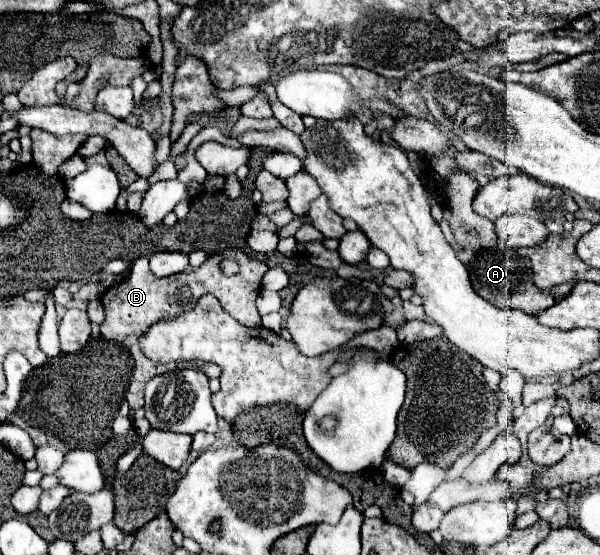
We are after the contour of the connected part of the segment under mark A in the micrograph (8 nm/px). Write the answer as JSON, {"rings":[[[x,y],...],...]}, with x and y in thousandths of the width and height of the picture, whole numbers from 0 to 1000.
{"rings":[[[810,447],[800,450],[783,472],[780,472],[780,490],[790,523],[813,544],[820,544],[830,555],[863,555],[880,566],[893,566],[900,559],[910,559],[923,551],[933,537],[947,533],[953,523],[953,512],[927,515],[920,523],[903,523],[890,512],[887,494],[887,476],[880,465],[870,465],[857,458],[853,450],[837,450],[837,447]]]}

